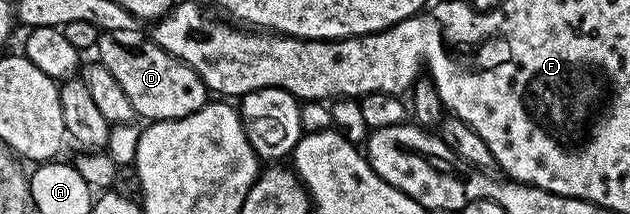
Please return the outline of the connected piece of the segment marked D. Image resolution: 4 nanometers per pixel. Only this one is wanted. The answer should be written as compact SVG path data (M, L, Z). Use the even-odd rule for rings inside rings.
M139 29L124 32L104 32L98 43L99 61L110 68L114 80L122 84L130 104L136 109L141 119L165 122L167 118L180 118L186 112L201 110L209 101L210 91L204 82L189 66L184 65L174 56L166 53L158 44L146 40ZM168 106L176 106L168 110Z

